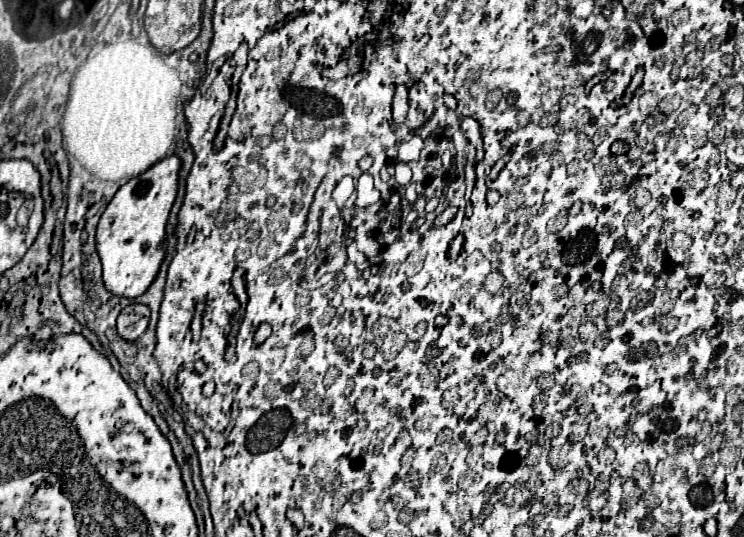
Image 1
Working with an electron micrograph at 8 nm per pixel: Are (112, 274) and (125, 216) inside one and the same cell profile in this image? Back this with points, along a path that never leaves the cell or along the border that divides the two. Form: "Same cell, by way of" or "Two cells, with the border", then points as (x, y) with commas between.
Same cell, by way of (114, 244)

